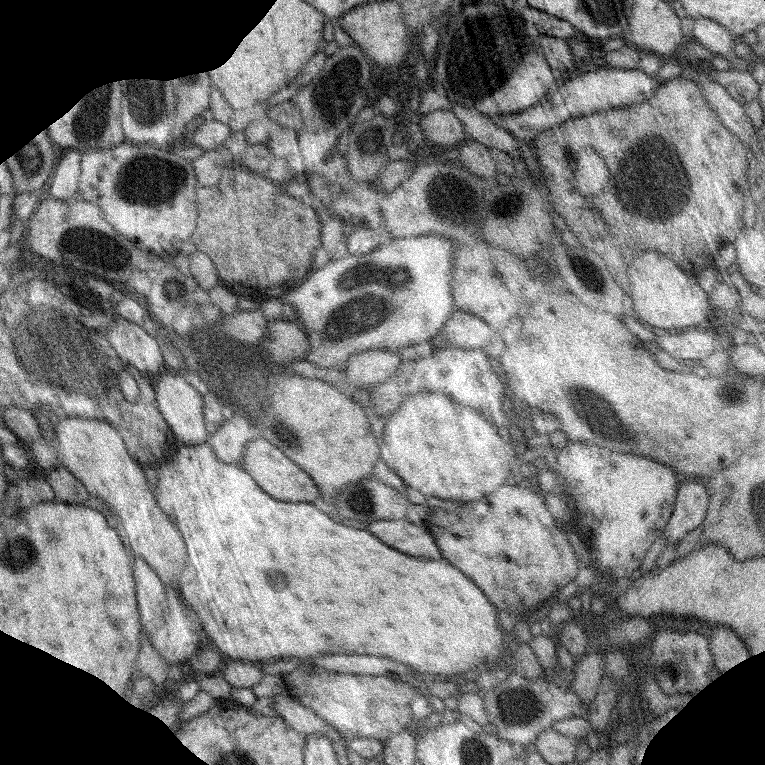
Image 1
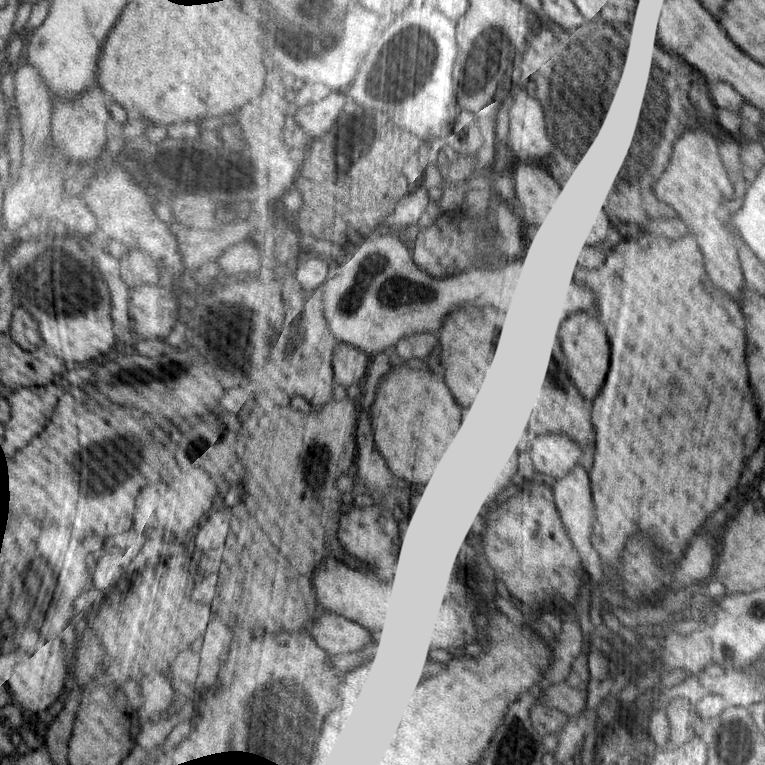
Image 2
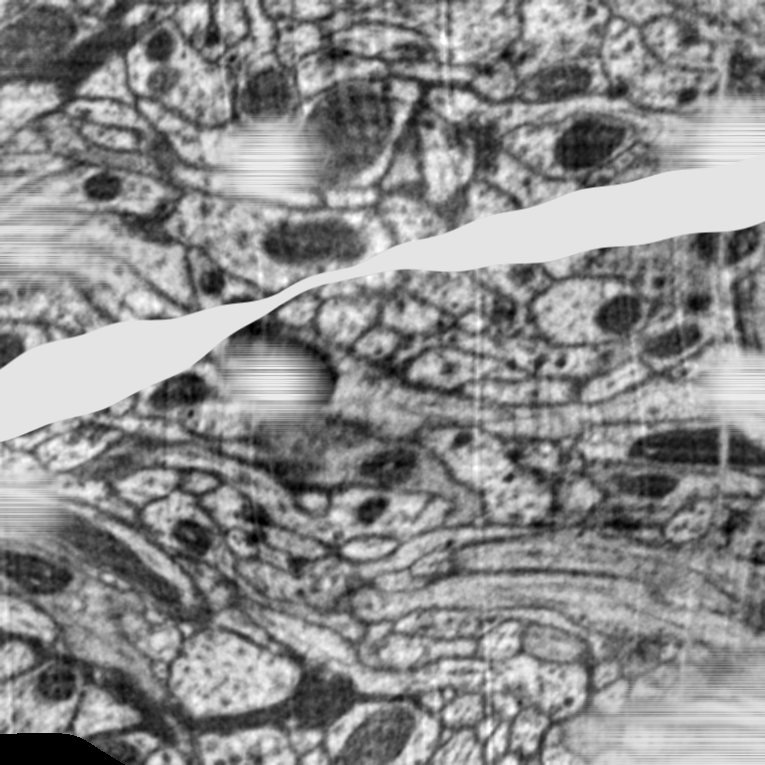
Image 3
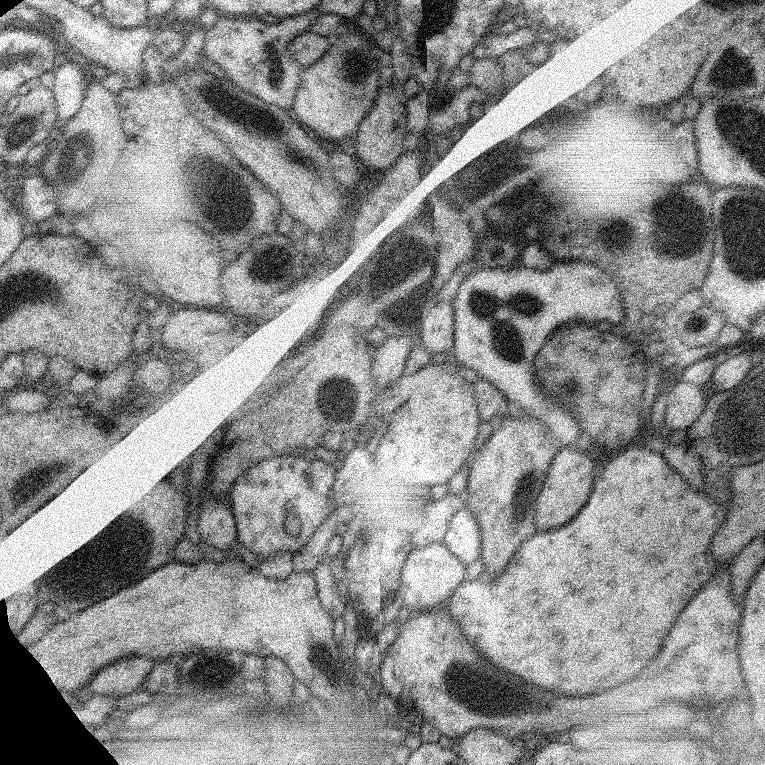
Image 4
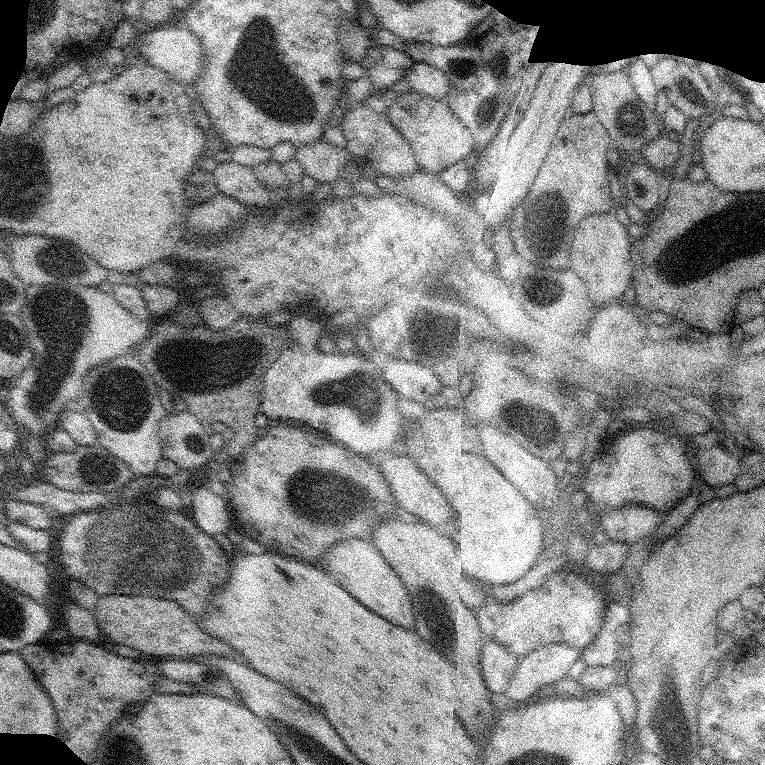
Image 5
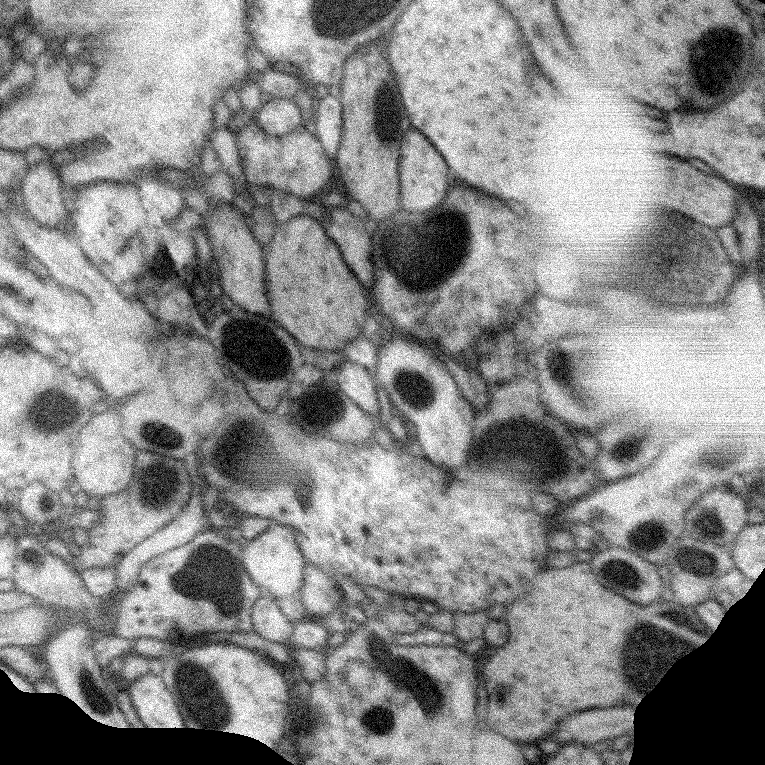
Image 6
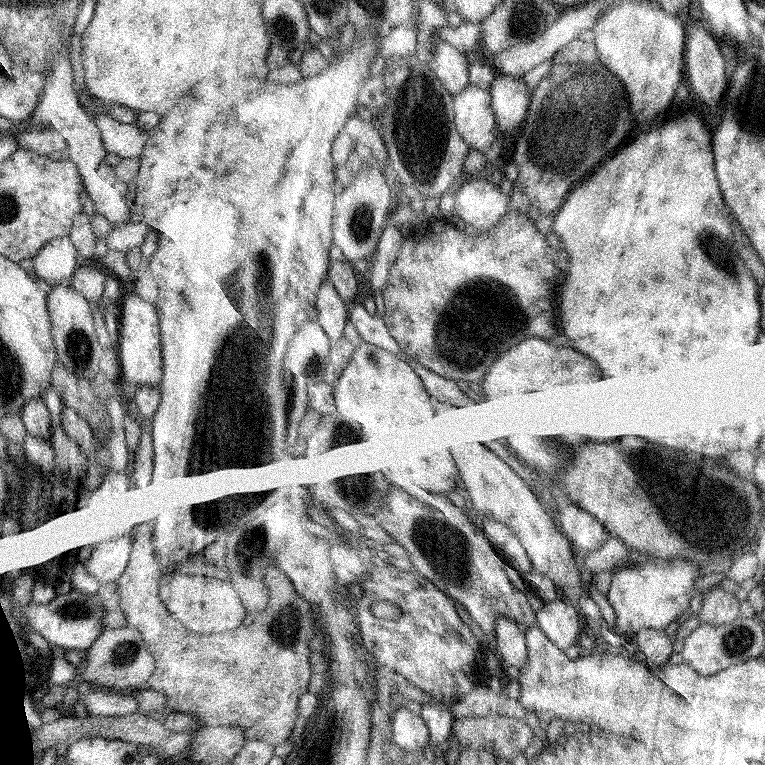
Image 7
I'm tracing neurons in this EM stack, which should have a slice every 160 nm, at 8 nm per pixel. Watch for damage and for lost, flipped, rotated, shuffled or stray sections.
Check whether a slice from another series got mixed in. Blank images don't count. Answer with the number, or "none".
3

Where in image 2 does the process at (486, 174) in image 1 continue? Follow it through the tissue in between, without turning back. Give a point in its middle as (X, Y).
(152, 304)

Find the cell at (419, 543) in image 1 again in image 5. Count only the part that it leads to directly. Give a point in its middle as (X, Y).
(547, 667)

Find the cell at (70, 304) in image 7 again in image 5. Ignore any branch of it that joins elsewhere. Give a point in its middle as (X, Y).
(425, 78)

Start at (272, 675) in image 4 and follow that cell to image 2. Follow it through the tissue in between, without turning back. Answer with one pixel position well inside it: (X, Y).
(570, 702)

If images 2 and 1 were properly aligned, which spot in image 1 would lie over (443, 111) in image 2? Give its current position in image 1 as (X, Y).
(142, 251)

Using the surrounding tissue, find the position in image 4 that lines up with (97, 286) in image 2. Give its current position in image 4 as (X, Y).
(371, 105)

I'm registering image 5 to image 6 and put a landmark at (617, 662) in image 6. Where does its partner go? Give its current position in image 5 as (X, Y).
(46, 172)

